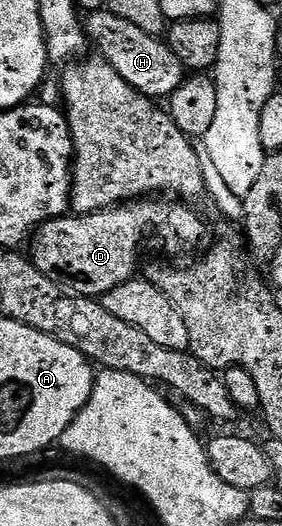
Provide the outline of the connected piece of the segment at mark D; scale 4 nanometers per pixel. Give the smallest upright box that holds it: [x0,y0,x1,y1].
[28,198,202,298]

